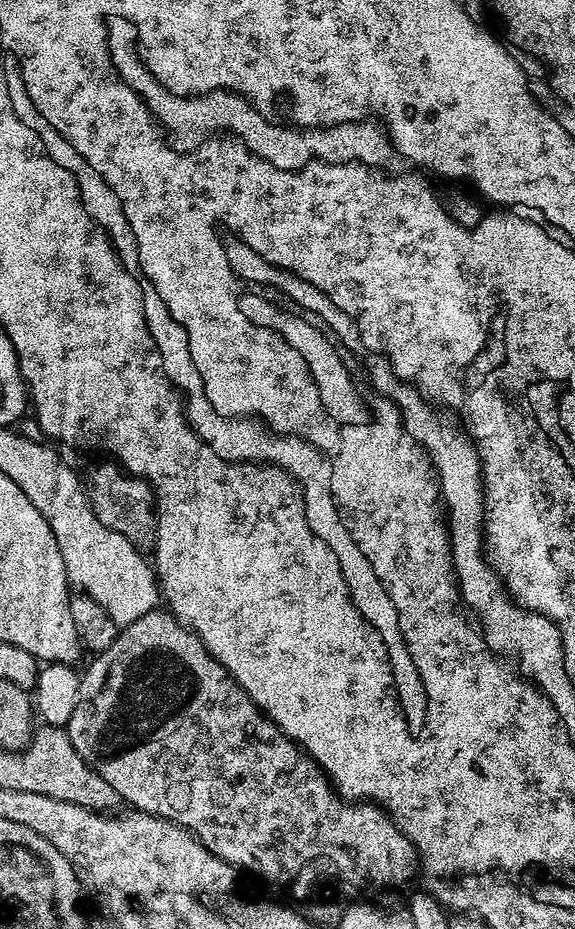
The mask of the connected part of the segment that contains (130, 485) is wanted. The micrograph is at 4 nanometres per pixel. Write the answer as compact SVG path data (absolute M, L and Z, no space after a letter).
M107 462L100 464L92 473L86 476L86 491L88 501L92 504L94 514L98 519L118 530L128 541L138 549L152 550L156 547L156 506L154 489L147 480L133 476L119 463Z

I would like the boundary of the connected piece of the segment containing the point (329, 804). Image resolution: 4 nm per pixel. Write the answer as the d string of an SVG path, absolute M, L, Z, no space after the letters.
M157 610L150 614L142 614L142 618L138 618L138 622L130 622L129 624L123 625L123 627L117 631L114 642L112 642L106 650L102 650L100 653L93 655L91 659L92 665L89 666L88 673L85 671L80 677L78 702L76 703L74 714L70 718L70 722L66 725L66 731L68 737L72 739L74 750L78 750L78 754L82 754L84 761L89 764L99 776L106 778L106 782L110 782L110 786L114 786L114 790L120 795L121 801L123 801L125 805L131 806L133 809L142 812L149 812L151 816L160 816L163 820L171 820L173 824L180 825L184 831L192 833L192 835L195 836L209 852L214 853L218 858L222 858L226 863L231 864L240 870L245 868L248 872L257 872L270 887L277 888L277 890L285 896L283 899L288 902L291 900L312 900L312 896L320 896L320 892L316 892L316 888L324 888L322 902L331 905L339 898L339 896L352 896L348 898L356 898L359 897L356 896L359 892L364 892L367 888L400 888L412 875L417 875L418 857L416 855L416 847L413 846L412 840L406 838L406 834L401 832L400 827L392 821L391 816L389 816L383 808L371 802L353 802L344 799L344 797L332 787L332 781L329 777L325 776L324 769L317 766L315 760L313 760L307 752L303 751L299 744L294 743L294 741L283 732L279 724L269 720L268 717L260 711L260 707L258 707L258 705L256 705L255 702L241 690L240 684L233 678L232 673L226 671L226 669L224 669L220 663L209 654L208 647L196 637L196 634L191 632L182 621L177 620L171 612L167 610Z

